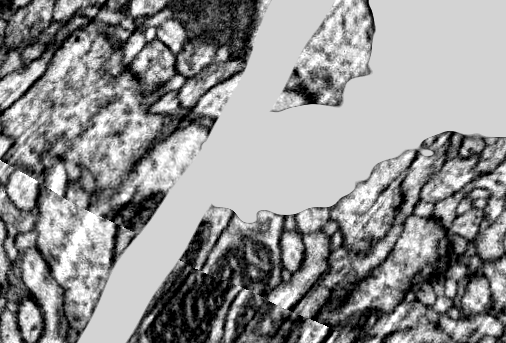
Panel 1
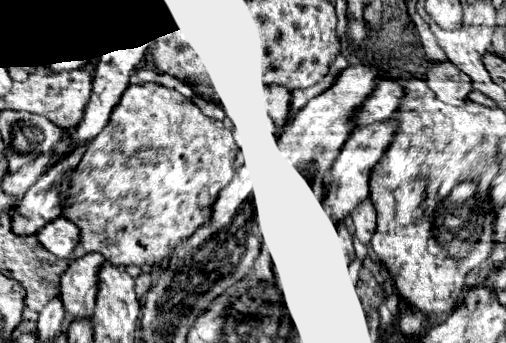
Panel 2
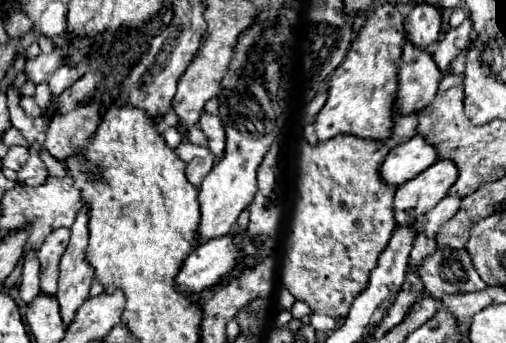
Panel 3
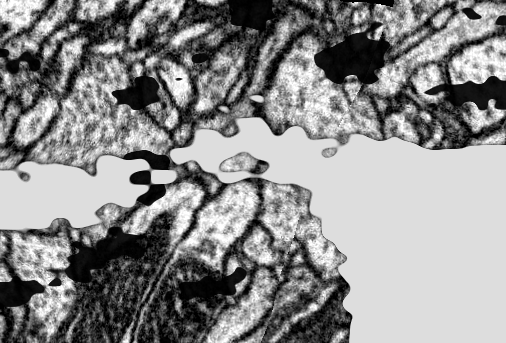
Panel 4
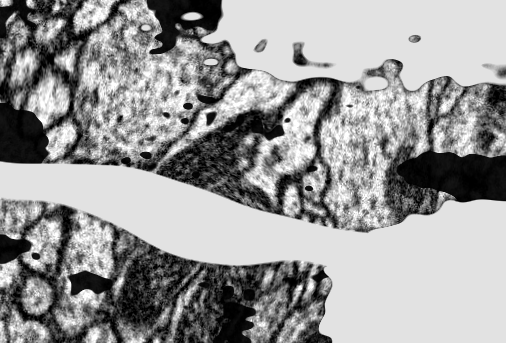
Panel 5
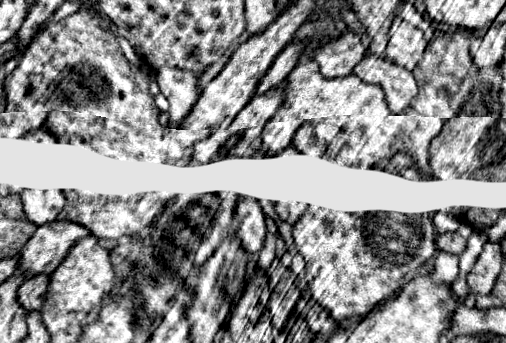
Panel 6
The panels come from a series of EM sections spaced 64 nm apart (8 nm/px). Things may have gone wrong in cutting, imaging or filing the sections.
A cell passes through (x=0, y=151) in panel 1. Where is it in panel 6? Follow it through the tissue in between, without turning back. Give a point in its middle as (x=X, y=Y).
(x=43, y=204)

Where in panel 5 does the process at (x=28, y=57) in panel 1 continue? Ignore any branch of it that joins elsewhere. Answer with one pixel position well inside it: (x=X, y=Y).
(x=47, y=32)

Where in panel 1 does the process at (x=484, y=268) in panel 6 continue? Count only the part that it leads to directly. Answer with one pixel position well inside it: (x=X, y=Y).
(x=477, y=300)

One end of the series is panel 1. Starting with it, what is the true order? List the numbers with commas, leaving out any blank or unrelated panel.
1, 4, 3, 5, 2, 6

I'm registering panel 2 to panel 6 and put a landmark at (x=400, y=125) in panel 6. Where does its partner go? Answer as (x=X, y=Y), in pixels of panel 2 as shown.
(x=479, y=149)

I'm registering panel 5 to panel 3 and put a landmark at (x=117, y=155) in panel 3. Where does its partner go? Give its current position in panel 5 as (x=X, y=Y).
(x=378, y=209)

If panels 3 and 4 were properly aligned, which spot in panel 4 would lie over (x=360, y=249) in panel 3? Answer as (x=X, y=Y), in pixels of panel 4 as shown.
(x=78, y=122)

